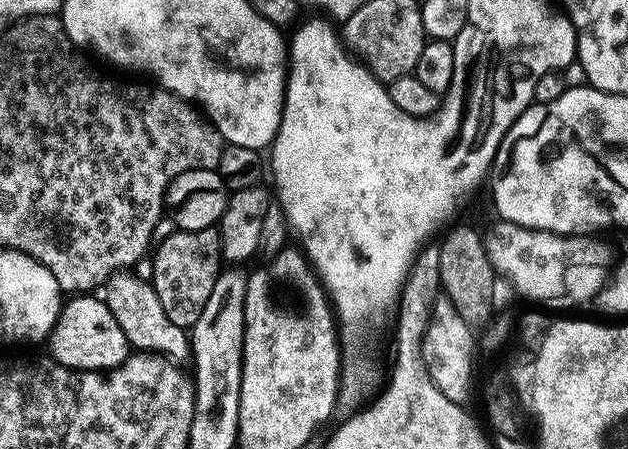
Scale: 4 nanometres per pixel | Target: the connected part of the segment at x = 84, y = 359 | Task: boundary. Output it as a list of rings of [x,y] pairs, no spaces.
[[[73,295],[61,306],[61,314],[52,333],[47,338],[47,346],[52,360],[68,369],[82,371],[110,371],[124,364],[130,356],[129,340],[123,335],[115,315],[105,306],[104,300],[97,295]]]

